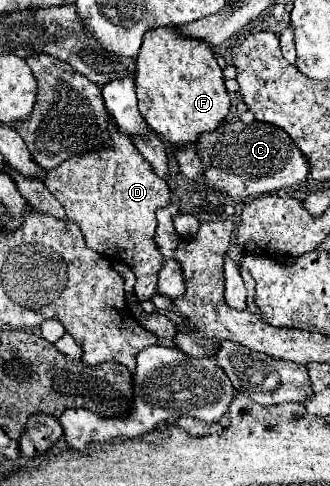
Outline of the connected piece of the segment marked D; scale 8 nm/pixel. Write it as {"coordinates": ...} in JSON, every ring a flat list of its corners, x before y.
{"coordinates":[[113,119,107,123,111,147,69,157,59,167,49,169,45,187,63,205,67,217,81,227,89,249,111,261,121,261,135,271,135,295,139,301,149,301,157,291,157,273,163,261,163,255,153,241,157,231,155,211,167,207,171,195,167,183,141,157,129,135,119,133]]}

